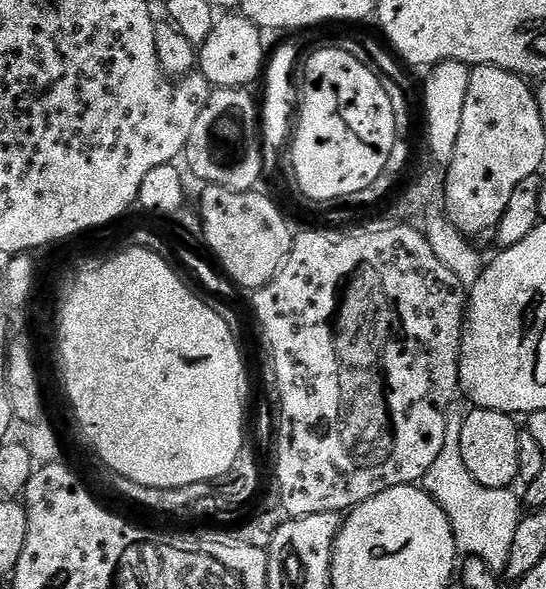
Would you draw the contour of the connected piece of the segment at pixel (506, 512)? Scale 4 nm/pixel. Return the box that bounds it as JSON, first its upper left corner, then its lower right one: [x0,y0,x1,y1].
[421,400,525,572]

